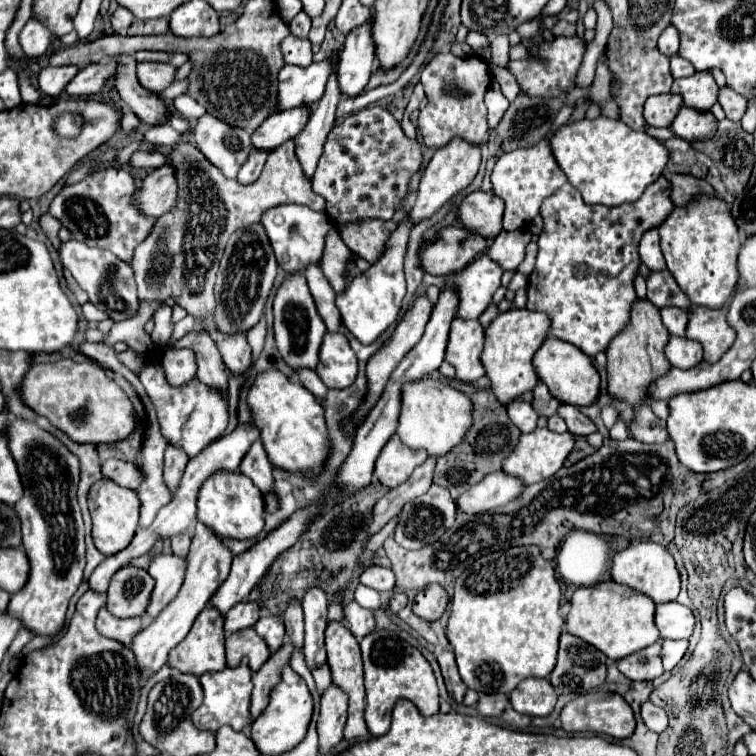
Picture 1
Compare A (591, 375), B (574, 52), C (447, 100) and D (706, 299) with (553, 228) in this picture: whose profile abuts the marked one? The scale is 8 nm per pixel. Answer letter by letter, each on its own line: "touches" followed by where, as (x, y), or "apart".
A: touches (571, 344)
B: apart
C: apart
D: touches (666, 218)

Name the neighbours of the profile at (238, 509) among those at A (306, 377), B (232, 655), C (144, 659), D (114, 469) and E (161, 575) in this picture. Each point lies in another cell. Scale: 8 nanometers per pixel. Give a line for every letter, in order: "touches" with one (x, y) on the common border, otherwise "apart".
A: apart
B: apart
C: touches (210, 530)
D: apart
E: apart

